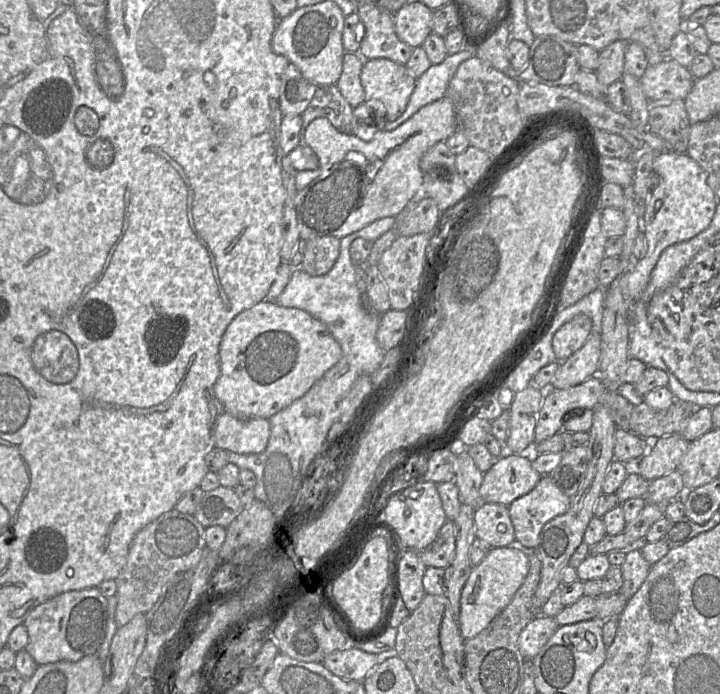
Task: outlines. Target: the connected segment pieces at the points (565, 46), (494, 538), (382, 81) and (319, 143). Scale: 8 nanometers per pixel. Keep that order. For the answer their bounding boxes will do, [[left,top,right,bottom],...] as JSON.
[[518,35,586,86],[474,503,515,548],[360,58,416,122],[295,97,457,240]]

